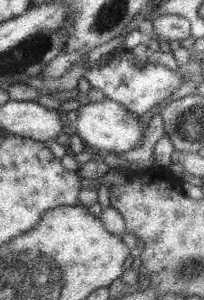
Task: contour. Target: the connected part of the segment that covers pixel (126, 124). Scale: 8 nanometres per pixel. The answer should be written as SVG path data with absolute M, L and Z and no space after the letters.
M102 98L98 102L88 102L77 107L75 134L82 142L87 143L90 148L99 150L101 154L132 151L146 127L146 125L141 127L137 119L138 115L132 115L123 105Z

